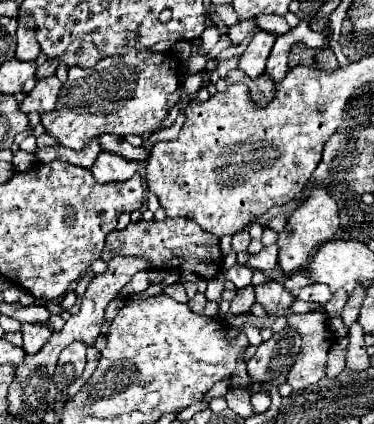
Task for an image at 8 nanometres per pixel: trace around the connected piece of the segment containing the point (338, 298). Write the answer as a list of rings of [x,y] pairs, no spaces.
[[[337,290],[337,292],[333,294],[333,298],[325,304],[325,312],[329,314],[329,318],[341,316],[341,310],[343,310],[345,302],[347,302],[347,292],[345,292],[345,290]]]

